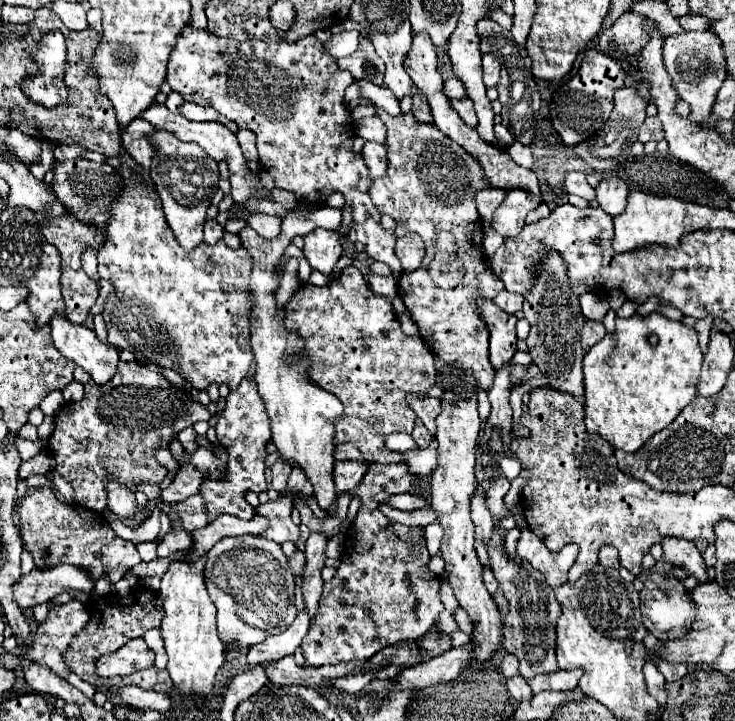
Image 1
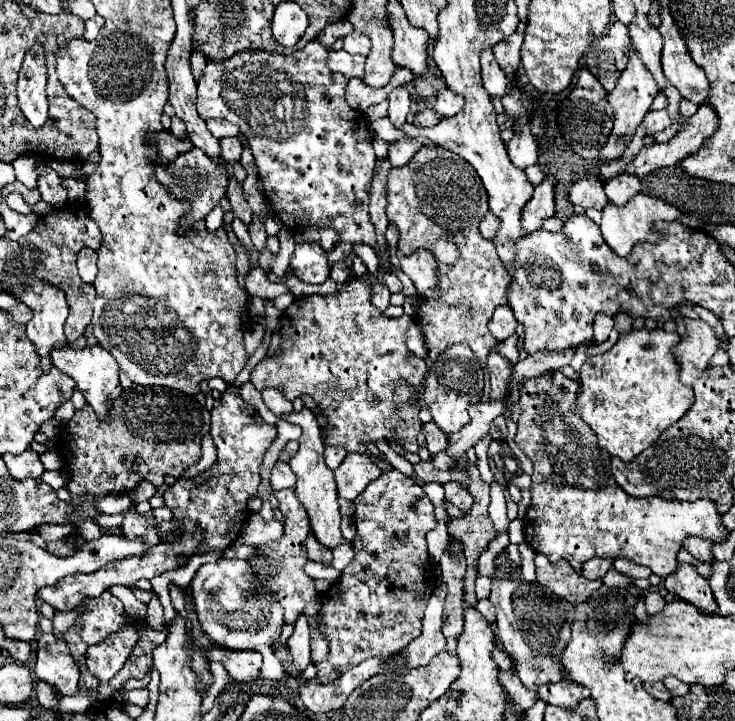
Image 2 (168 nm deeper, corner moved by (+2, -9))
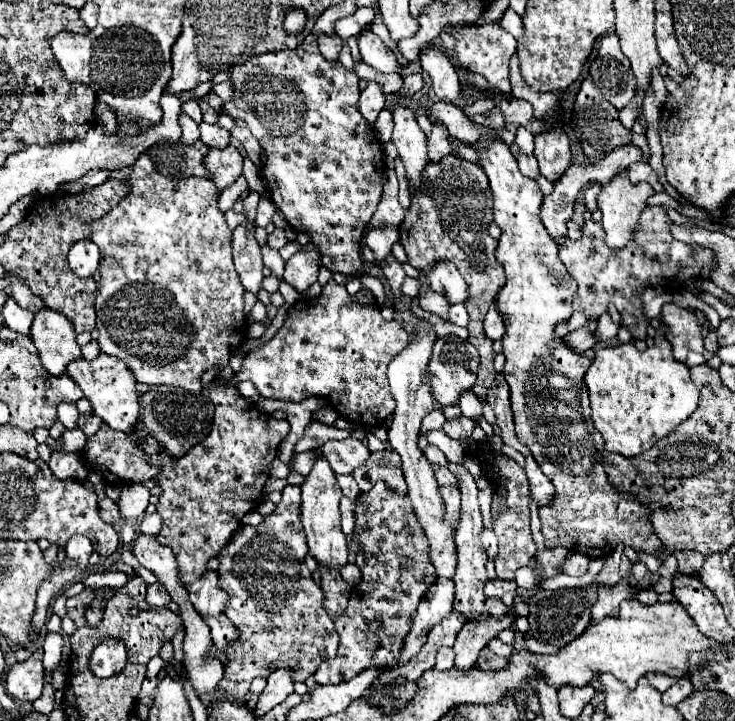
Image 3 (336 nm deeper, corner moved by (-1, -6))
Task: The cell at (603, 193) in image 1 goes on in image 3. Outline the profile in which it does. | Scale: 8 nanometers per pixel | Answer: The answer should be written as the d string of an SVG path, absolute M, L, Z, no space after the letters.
M637 162L637 164L631 164L631 166L629 166L629 180L631 180L631 182L647 182L647 184L653 186L655 192L661 192L661 190L663 190L661 182L657 180L657 174L655 174L653 168L651 168L649 164L645 164L645 162Z

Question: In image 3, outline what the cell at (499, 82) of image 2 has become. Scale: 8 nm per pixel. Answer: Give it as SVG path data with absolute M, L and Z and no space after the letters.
M487 22L487 24L479 24L479 26L463 26L459 30L453 30L451 36L455 38L457 64L463 70L481 74L499 92L511 92L509 60L517 50L517 40L511 34L507 34L497 22Z

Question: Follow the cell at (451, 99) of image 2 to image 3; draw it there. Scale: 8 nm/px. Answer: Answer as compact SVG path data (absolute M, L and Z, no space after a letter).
M433 44L433 46L421 50L421 64L423 64L423 70L433 80L433 90L435 90L437 98L443 102L453 102L453 104L461 106L463 104L461 82L459 82L455 66L447 58L447 54L441 52Z

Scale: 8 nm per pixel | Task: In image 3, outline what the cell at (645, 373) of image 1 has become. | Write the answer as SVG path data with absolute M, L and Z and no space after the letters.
M663 334L643 352L633 342L611 348L599 348L591 368L585 374L589 388L593 424L605 438L605 450L621 456L637 456L649 450L657 440L671 434L687 420L699 402L699 388L689 376L689 368L675 362L671 344Z

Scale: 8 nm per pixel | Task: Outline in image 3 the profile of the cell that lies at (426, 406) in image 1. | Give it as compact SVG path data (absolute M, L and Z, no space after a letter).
M449 464L449 470L455 474L459 490L461 490L461 522L457 526L455 532L455 542L457 542L457 572L455 572L455 610L459 610L459 614L463 614L463 620L475 620L477 616L481 616L485 612L485 594L483 594L483 586L487 582L487 554L481 546L479 540L479 532L483 528L483 520L481 520L481 512L479 512L479 502L477 502L477 486L473 476L467 472L467 468L463 464Z

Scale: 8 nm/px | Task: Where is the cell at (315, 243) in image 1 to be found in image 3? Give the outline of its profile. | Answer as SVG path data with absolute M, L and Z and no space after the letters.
M301 250L293 254L285 262L285 272L283 272L283 282L293 286L297 292L307 292L313 282L317 282L319 274L319 256L315 250Z

